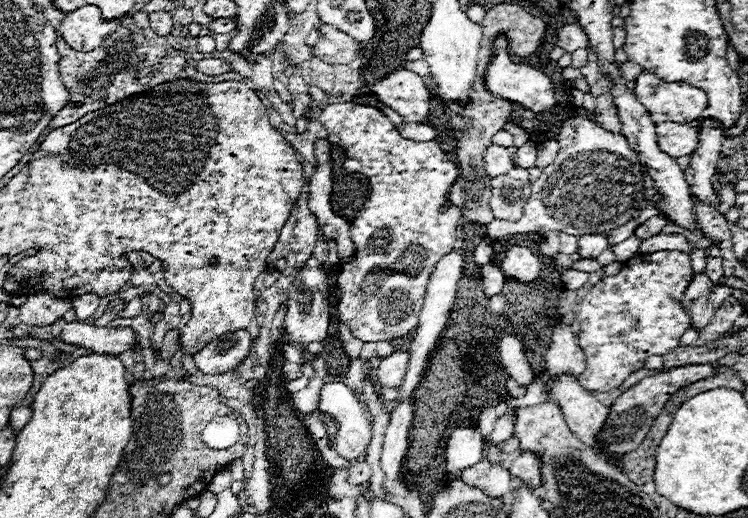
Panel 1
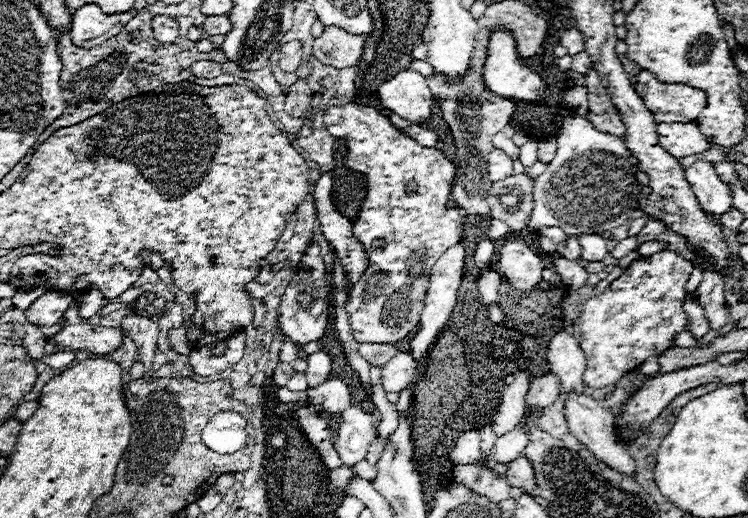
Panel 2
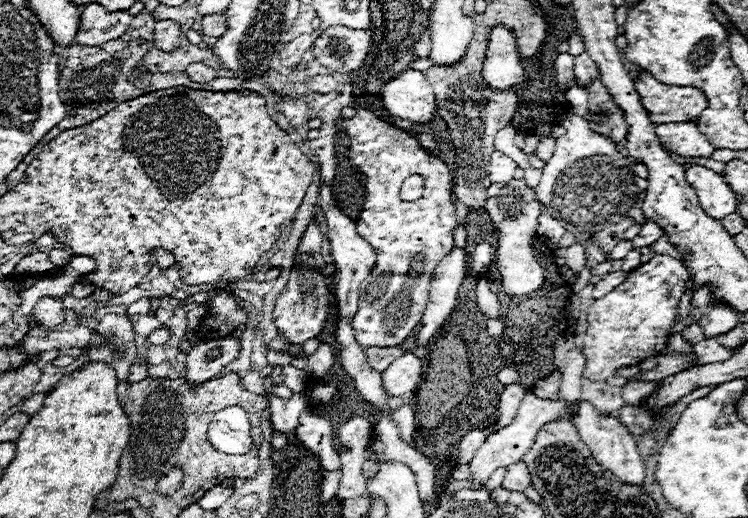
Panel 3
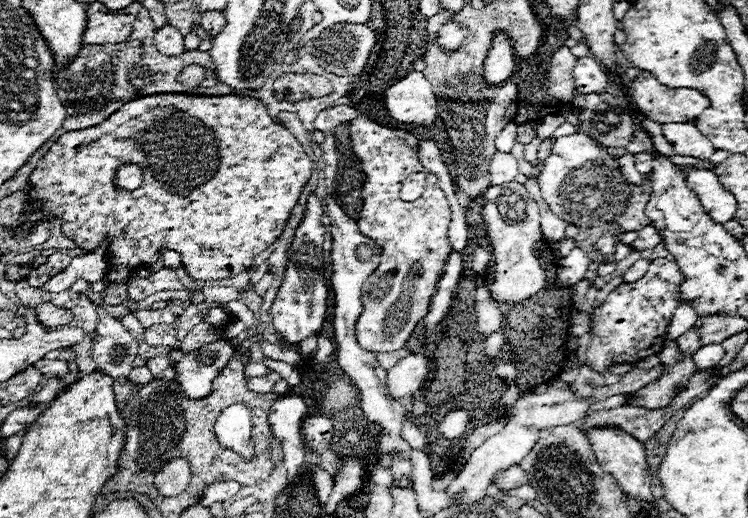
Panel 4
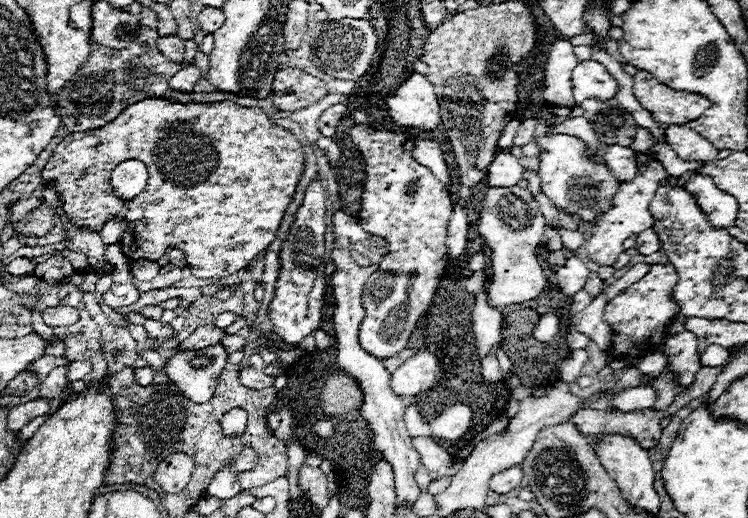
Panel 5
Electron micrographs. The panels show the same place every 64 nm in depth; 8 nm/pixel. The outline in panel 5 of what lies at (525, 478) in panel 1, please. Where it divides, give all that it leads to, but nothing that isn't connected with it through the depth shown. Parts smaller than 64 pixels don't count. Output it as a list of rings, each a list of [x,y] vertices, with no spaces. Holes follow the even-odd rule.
[[[508,468],[508,470],[502,470],[498,474],[492,476],[492,482],[490,482],[490,490],[498,492],[498,494],[506,494],[510,490],[514,490],[516,486],[520,486],[524,480],[524,472],[522,468]]]

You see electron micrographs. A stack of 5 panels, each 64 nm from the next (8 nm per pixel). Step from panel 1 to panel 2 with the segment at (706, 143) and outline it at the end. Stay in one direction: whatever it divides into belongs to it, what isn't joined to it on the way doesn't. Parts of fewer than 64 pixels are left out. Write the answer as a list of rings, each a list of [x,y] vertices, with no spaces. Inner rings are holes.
[[[696,160],[686,168],[686,180],[692,186],[700,206],[712,214],[724,214],[732,208],[732,192],[718,178],[712,162]]]

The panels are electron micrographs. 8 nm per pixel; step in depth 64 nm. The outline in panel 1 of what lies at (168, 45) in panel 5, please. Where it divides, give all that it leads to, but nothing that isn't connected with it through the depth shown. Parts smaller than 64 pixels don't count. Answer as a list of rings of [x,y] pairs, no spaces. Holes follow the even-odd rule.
[[[150,12],[150,26],[156,34],[168,34],[172,30],[172,16],[168,12]]]

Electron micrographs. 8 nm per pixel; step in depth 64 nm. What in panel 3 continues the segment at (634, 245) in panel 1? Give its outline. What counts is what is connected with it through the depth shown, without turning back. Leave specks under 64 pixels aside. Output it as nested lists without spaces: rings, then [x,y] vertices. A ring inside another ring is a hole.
[[[631,240],[620,241],[609,254],[611,260],[623,259],[631,250],[633,250],[633,244]]]

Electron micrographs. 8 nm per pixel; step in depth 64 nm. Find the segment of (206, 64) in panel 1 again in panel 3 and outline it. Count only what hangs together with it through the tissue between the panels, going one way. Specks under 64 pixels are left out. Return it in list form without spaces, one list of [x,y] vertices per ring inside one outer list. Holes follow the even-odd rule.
[[[202,62],[190,64],[186,68],[186,74],[188,74],[188,78],[194,78],[194,82],[210,82],[210,80],[214,80],[218,76],[218,72],[214,68],[210,68],[210,66],[202,64]]]

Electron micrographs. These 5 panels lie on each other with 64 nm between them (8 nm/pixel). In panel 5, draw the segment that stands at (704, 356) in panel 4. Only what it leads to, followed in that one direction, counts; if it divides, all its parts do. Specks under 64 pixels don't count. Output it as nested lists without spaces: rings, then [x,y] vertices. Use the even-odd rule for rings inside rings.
[[[712,344],[702,352],[700,364],[702,366],[720,366],[729,357],[729,352],[723,347]]]

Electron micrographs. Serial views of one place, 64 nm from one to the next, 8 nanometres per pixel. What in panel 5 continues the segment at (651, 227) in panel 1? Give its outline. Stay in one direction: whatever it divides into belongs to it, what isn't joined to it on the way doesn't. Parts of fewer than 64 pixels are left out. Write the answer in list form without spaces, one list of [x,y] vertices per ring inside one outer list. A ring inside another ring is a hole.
[[[652,228],[644,230],[642,234],[638,234],[636,250],[638,250],[640,254],[652,254],[652,252],[660,250],[660,238],[658,238],[658,234],[656,234]]]

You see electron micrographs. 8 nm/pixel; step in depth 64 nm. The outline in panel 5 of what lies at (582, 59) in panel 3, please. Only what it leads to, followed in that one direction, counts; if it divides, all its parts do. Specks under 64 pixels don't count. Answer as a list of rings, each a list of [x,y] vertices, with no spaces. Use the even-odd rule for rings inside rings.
[[[582,60],[578,62],[576,70],[572,72],[572,86],[574,86],[574,100],[580,104],[586,98],[600,98],[608,100],[614,98],[618,84],[612,74],[596,60]]]

